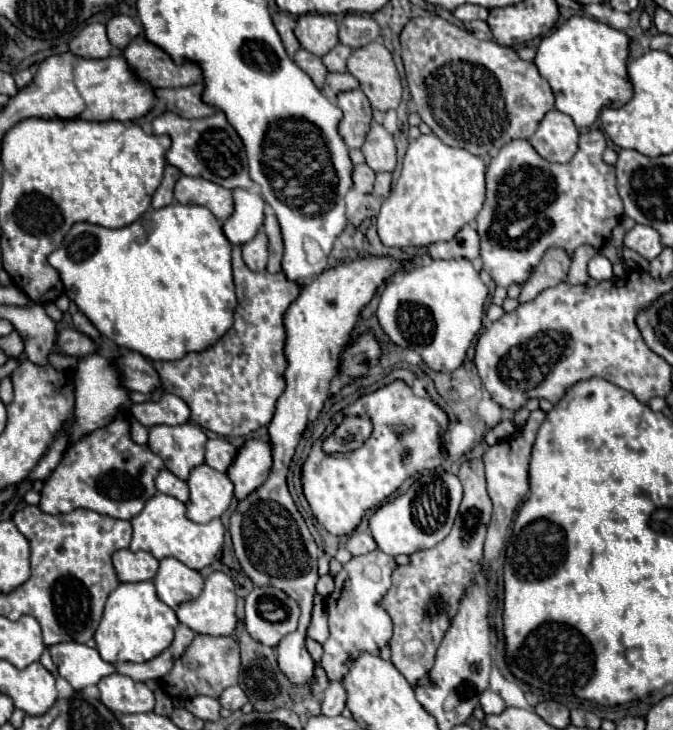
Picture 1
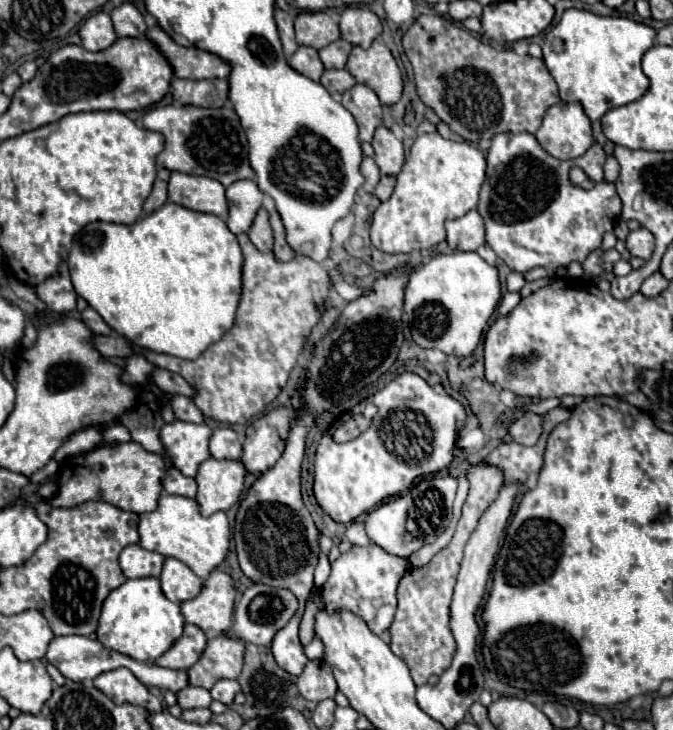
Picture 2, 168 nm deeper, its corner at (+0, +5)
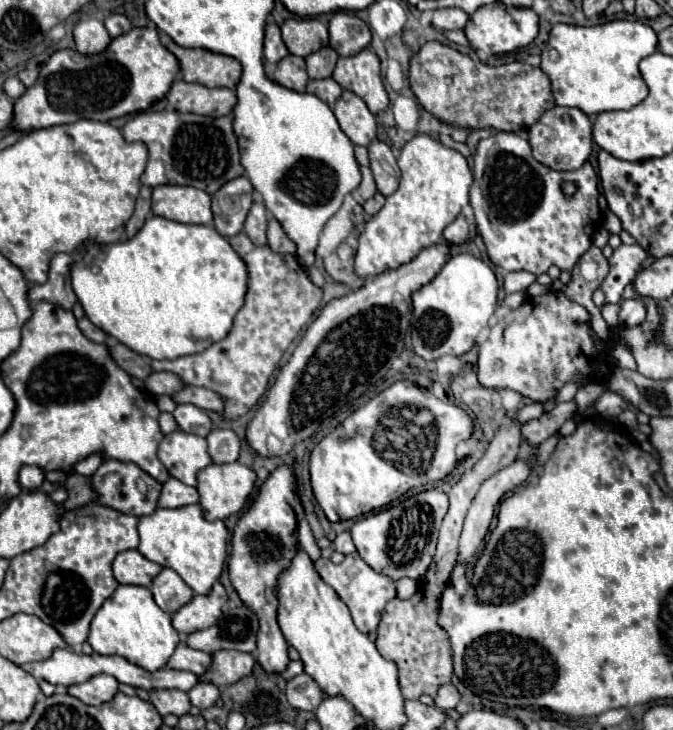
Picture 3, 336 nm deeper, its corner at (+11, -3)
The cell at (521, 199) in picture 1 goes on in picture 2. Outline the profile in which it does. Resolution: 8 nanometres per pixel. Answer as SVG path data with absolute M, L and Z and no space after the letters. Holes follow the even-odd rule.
M529 132L497 134L487 154L487 178L479 194L479 214L485 220L487 244L511 270L519 272L527 272L529 268L537 266L545 266L555 272L561 266L569 266L569 262L583 262L591 250L601 246L603 234L613 230L621 214L621 202L615 184L607 184L603 180L603 164L605 152L597 142L583 156L563 162L547 154L537 138ZM571 166L581 166L587 176L595 180L595 186L591 190L571 186L567 176Z

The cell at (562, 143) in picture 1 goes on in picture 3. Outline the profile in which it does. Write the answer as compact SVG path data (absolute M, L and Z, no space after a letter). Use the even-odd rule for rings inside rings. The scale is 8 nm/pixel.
M554 106L552 110L544 112L542 118L532 128L528 128L526 136L532 146L534 158L552 170L576 170L588 160L592 152L590 118L578 108Z

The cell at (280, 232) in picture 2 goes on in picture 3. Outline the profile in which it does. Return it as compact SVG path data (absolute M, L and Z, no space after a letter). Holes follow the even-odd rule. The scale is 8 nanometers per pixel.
M272 216L268 220L268 232L266 234L268 234L268 246L272 252L276 252L276 254L294 254L296 252L294 242L284 234L280 222Z

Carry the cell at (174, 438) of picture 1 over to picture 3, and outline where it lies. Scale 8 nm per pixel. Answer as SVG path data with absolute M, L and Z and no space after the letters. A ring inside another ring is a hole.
M176 430L166 434L158 446L158 458L176 480L196 486L196 472L212 464L206 438Z

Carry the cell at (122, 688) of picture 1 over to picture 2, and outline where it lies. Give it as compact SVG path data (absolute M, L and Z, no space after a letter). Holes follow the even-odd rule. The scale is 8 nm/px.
M117 668L111 672L103 672L93 680L95 688L101 690L105 696L109 696L115 704L131 702L137 706L143 706L151 712L161 712L161 702L157 696L149 692L149 688L139 682L129 670Z

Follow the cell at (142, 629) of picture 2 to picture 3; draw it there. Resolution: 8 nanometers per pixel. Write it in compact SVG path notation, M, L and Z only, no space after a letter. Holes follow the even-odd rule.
M118 586L96 612L90 624L88 642L98 654L116 654L148 672L154 672L166 666L180 642L180 634L170 624L170 614L158 608L146 586Z

